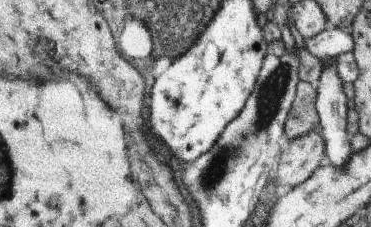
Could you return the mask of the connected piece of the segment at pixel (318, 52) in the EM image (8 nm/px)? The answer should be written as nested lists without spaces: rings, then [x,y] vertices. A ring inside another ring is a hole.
[[[329,25],[318,36],[304,39],[305,49],[320,60],[338,59],[344,53],[355,50],[355,37],[339,27]]]

